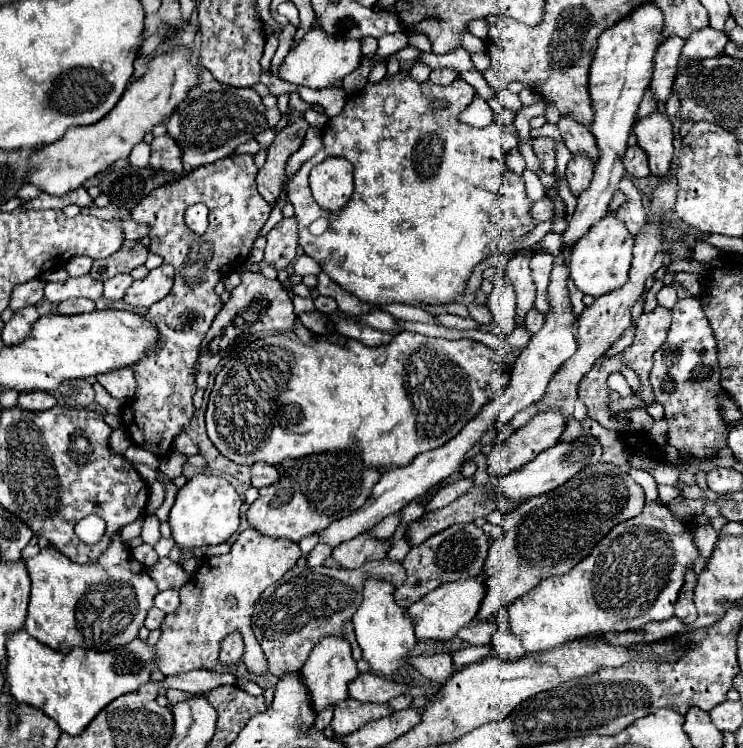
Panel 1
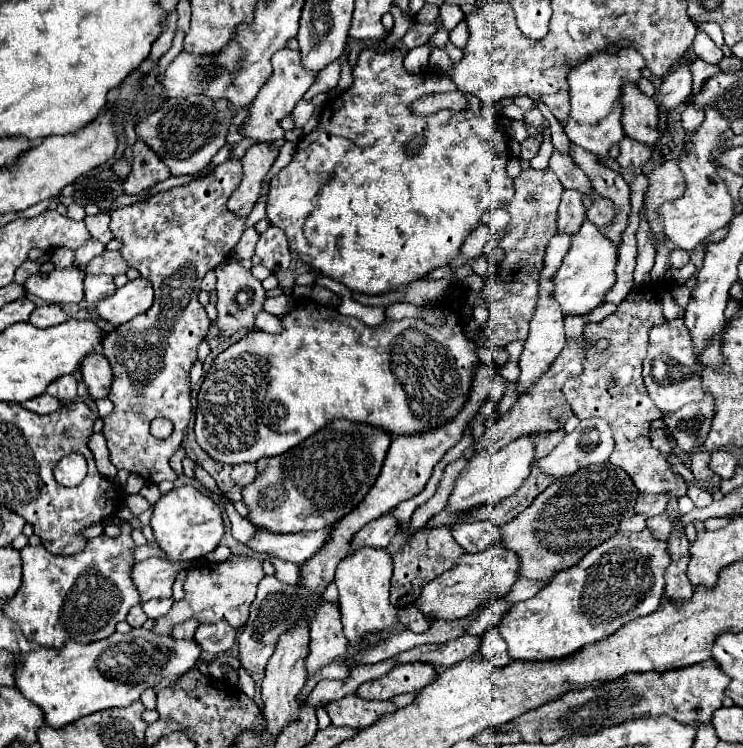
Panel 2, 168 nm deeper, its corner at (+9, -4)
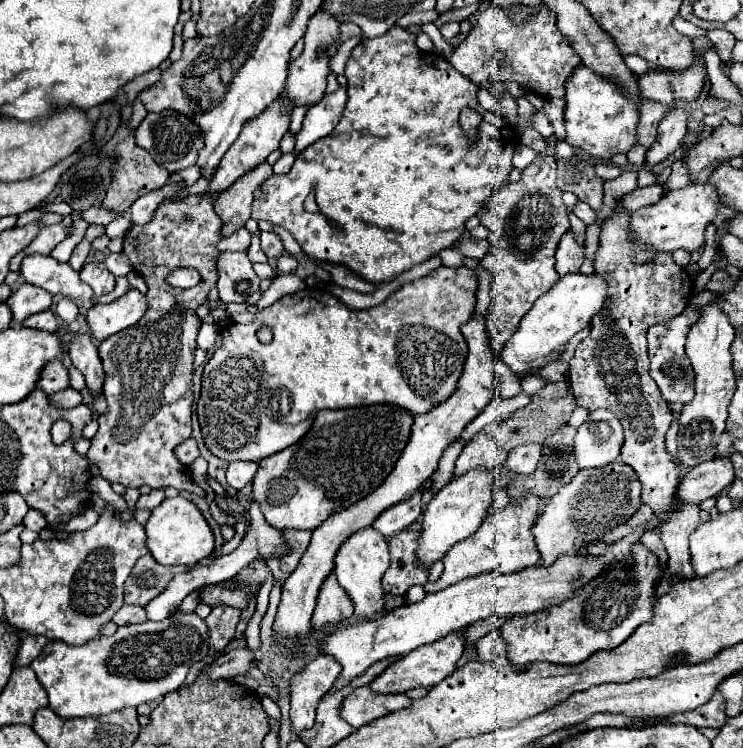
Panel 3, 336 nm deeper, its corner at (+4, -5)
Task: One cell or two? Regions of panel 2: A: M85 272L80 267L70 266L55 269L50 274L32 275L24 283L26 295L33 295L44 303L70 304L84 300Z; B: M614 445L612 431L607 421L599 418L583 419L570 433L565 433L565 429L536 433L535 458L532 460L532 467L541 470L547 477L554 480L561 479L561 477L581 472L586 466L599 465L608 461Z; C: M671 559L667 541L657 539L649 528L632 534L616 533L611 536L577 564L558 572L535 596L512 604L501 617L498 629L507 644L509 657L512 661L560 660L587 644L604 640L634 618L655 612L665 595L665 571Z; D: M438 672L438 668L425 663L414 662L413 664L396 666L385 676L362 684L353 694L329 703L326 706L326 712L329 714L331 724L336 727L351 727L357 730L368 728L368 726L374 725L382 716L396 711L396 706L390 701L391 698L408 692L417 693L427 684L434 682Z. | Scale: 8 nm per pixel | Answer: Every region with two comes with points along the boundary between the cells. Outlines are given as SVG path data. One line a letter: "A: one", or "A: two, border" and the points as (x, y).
A: one
B: two, border (566, 433), (550, 452), (535, 458)
C: one
D: two, border (353, 693), (362, 699), (387, 699), (389, 701)

